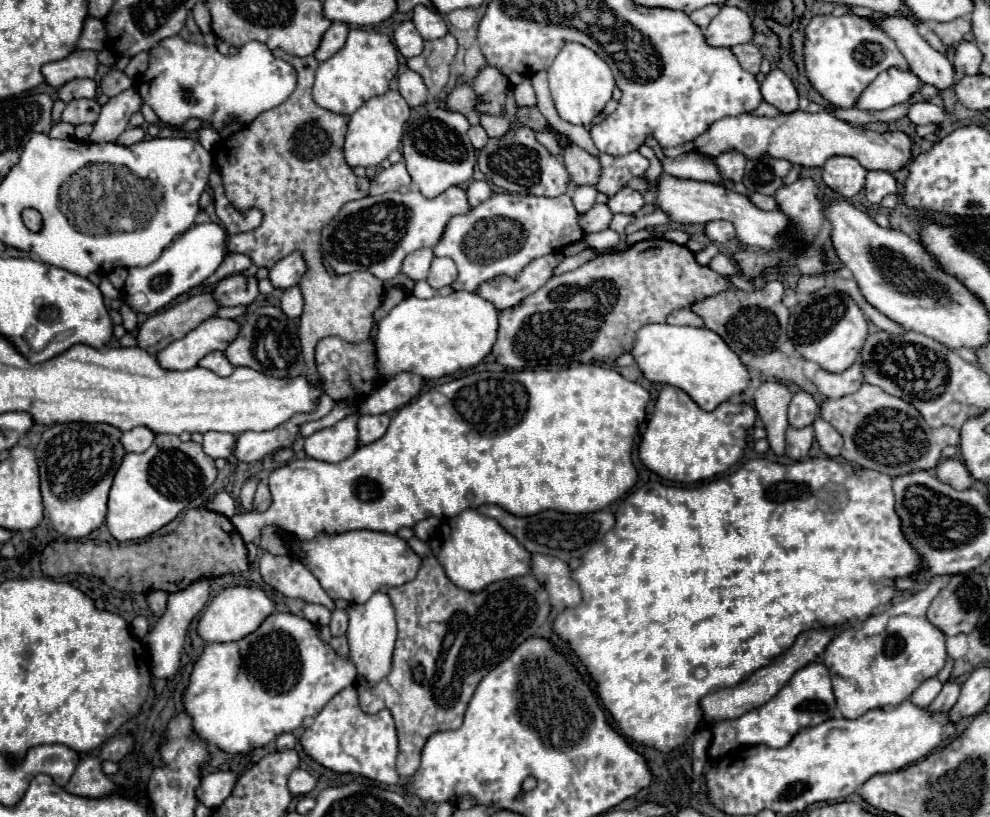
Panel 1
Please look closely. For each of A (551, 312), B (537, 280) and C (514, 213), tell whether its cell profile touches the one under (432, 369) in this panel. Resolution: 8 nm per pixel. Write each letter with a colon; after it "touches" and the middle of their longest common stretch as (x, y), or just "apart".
A: touches (496, 334)
B: touches (487, 301)
C: touches (463, 290)

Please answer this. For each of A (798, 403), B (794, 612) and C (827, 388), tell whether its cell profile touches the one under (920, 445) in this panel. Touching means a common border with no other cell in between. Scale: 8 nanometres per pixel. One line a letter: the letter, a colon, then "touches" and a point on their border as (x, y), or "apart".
A: touches (819, 409)
B: touches (865, 467)
C: touches (844, 395)

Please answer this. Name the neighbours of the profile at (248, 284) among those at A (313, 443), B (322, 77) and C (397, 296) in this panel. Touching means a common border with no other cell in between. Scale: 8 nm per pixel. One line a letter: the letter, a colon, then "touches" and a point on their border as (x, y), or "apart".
A: apart
B: apart
C: apart

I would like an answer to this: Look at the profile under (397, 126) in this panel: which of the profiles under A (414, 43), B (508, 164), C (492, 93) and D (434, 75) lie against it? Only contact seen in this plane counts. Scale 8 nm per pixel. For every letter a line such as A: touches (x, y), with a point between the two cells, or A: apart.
A: apart
B: apart
C: apart
D: apart

